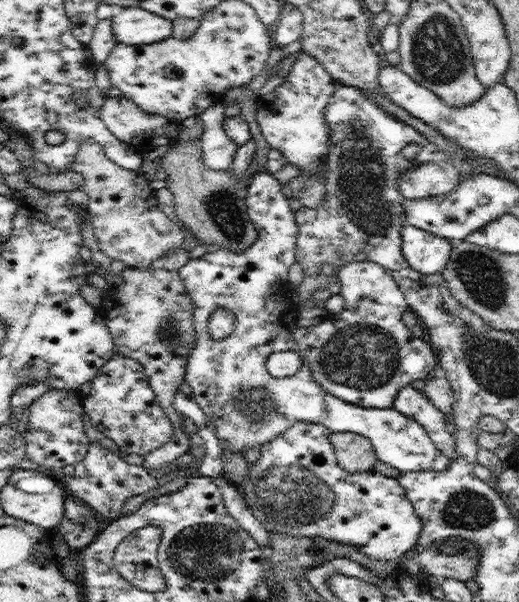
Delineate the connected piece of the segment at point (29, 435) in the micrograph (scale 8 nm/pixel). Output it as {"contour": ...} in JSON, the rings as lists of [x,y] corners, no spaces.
{"contour":[[[50,389],[34,400],[22,416],[21,432],[27,445],[26,457],[34,464],[51,468],[60,478],[62,467],[83,460],[91,445],[84,433],[84,414],[83,398],[77,391]]]}

